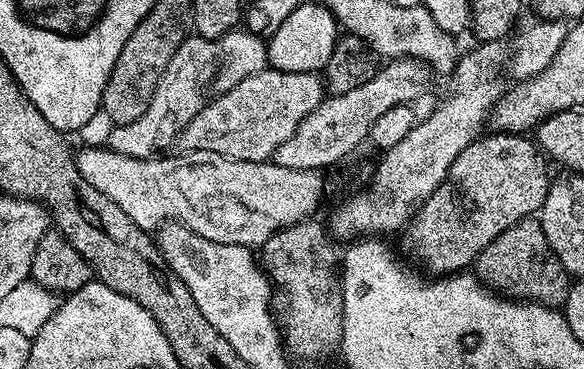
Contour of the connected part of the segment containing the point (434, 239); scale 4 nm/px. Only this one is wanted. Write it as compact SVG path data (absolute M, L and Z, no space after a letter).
M493 133L481 135L454 159L448 177L420 204L416 214L406 226L408 249L429 269L432 275L451 275L467 270L476 257L502 231L514 227L522 219L539 214L542 203L548 194L550 176L545 154L538 148L535 140L518 133Z

